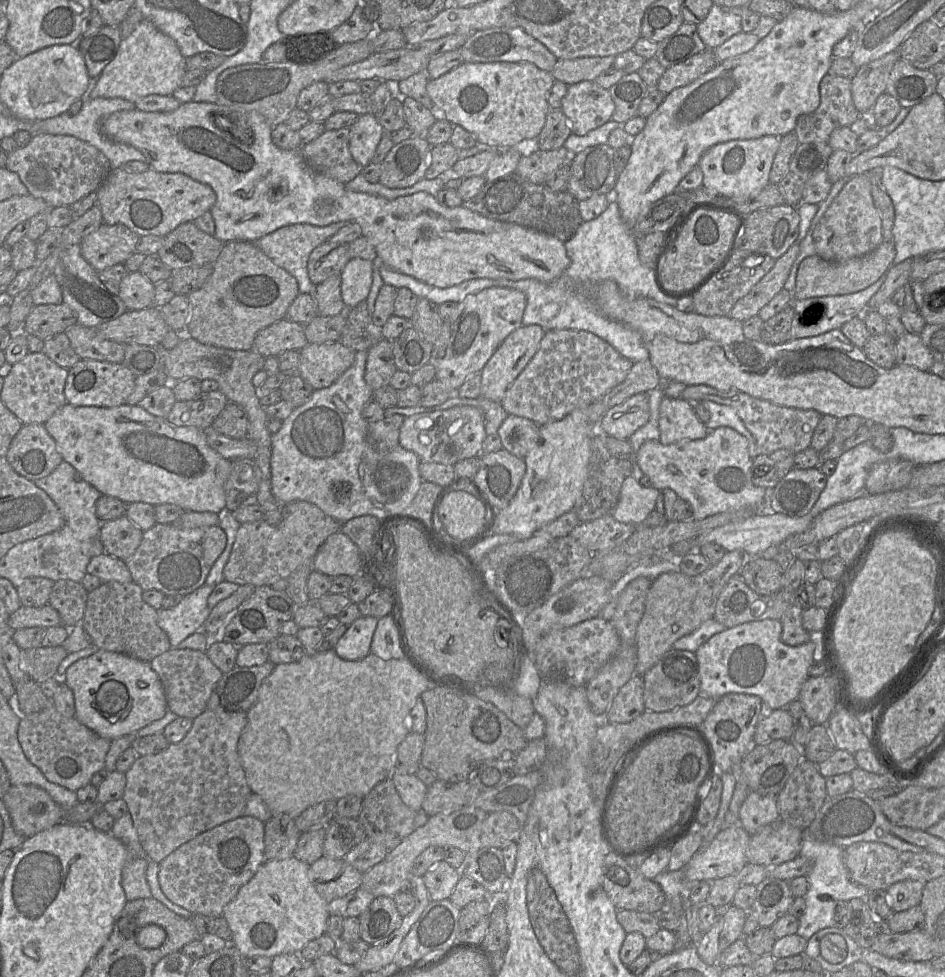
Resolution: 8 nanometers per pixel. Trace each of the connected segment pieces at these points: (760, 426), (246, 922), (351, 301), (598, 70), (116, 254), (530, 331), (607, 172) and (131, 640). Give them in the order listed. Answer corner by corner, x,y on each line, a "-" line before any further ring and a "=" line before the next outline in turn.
707,385
687,386
682,398
692,403
713,401
736,410
745,427
753,435
759,455
770,455
776,450
786,449
798,453
810,447
811,439
822,415
814,410
784,407
761,400
740,391
720,391
=
295,856
283,860
266,860
252,879
240,888
236,897
224,907
222,917
227,920
231,929
231,943
246,958
300,953
308,942
326,933
329,917
328,902
310,881
309,866
=
351,259
341,271
341,296
346,309
353,309
366,301
376,277
376,266
372,260
=
615,56
558,59
551,74
556,81
568,86
581,81
594,81
601,73
613,67
=
103,223
81,241
81,254
97,271
123,264
134,252
140,236
124,224
=
522,325
511,332
500,344
486,365
480,371
480,397
500,403
507,389
537,353
546,331
539,325
=
601,144
574,154
566,191
578,201
612,192
618,179
614,151
608,144
=
110,581
88,592
82,625
91,643
99,650
119,652
150,662
172,648
167,633
157,623
158,610
143,600
143,591
133,581

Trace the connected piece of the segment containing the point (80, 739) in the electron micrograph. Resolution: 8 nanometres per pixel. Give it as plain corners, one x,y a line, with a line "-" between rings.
52,704
43,710
22,716
18,727
18,740
24,754
48,781
69,790
90,784
92,776
104,769
111,741
98,735
75,717
65,717

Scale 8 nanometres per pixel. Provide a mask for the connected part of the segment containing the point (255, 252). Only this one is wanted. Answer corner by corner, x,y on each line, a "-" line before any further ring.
230,241
217,260
206,283
187,295
190,314
183,336
198,342
231,350
251,350
257,334
264,328
285,319
287,311
300,294
297,279
276,265
254,242

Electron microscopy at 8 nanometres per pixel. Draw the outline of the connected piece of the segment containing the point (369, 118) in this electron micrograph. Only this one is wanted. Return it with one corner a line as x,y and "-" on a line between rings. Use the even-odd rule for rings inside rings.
375,114
359,115
349,127
349,150
354,160
363,167
370,163
383,135
384,129

